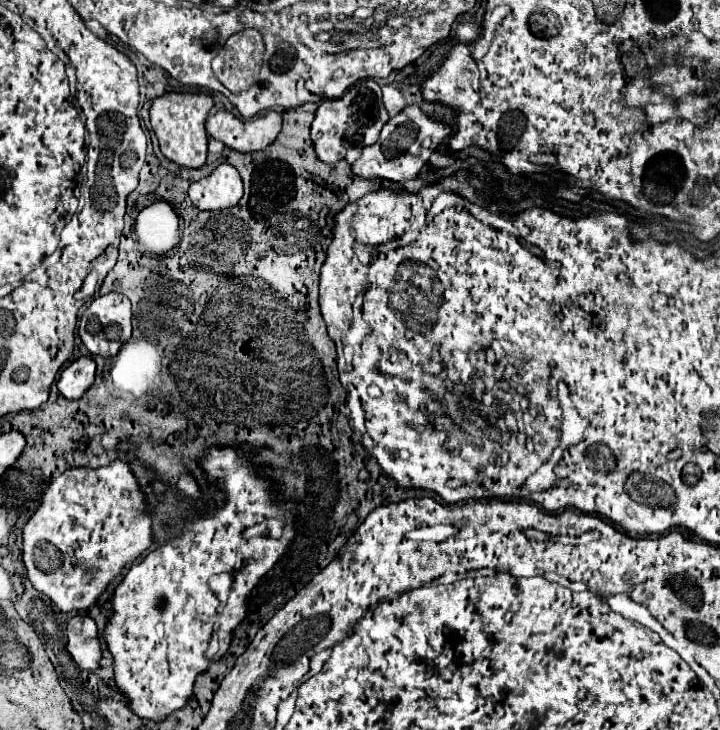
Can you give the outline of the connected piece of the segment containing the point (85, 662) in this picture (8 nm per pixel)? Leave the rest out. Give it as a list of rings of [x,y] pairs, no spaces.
[[[76,614],[68,622],[68,652],[82,672],[100,670],[102,644],[96,622],[86,614]]]

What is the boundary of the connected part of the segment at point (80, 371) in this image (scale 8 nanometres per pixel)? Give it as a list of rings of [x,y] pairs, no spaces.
[[[80,356],[62,372],[58,380],[58,390],[62,396],[78,400],[94,384],[94,378],[96,378],[96,362],[90,356]]]

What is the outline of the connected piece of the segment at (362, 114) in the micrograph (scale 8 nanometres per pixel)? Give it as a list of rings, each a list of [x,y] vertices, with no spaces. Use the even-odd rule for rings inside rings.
[[[374,80],[356,82],[342,98],[326,100],[316,110],[312,122],[312,142],[316,154],[324,162],[338,162],[346,156],[348,148],[364,148],[378,140],[382,126],[388,122],[388,112],[382,102],[382,90]]]

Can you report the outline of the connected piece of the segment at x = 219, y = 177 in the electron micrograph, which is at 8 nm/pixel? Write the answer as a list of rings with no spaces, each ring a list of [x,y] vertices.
[[[224,162],[206,178],[190,184],[190,200],[200,210],[224,210],[236,206],[244,194],[238,170]]]

